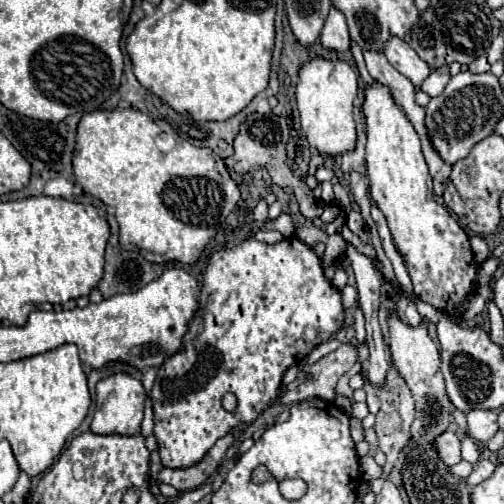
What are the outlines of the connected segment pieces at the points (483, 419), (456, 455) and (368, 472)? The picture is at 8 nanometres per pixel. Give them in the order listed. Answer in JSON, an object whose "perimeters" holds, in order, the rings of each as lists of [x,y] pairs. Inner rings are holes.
{"perimeters":[[[[474,409],[468,413],[468,433],[480,443],[490,441],[498,431],[498,413],[486,409]]],[[[448,429],[446,433],[442,433],[436,439],[436,449],[440,453],[440,459],[446,465],[456,465],[456,463],[462,461],[462,455],[460,455],[460,439],[458,439],[458,435],[452,429]]],[[[370,455],[362,457],[362,459],[360,459],[360,465],[362,465],[362,477],[364,477],[366,481],[372,481],[372,479],[376,479],[376,477],[382,475],[382,467],[378,467],[376,461],[374,461]]]]}

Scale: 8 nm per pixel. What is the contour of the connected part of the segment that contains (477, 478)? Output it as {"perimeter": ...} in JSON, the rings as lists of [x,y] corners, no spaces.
{"perimeter":[[[482,459],[482,461],[478,461],[478,463],[476,463],[476,467],[474,467],[472,475],[466,479],[466,483],[468,483],[470,487],[474,487],[474,485],[482,483],[484,479],[492,477],[492,471],[494,471],[494,469],[496,469],[496,465],[494,465],[494,463],[490,463],[488,459]]]}

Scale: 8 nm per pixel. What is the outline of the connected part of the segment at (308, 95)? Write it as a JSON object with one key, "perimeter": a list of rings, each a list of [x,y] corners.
{"perimeter":[[[314,59],[300,69],[296,85],[296,103],[300,111],[302,131],[312,147],[320,153],[336,157],[356,149],[356,123],[352,115],[354,99],[358,93],[358,75],[344,61]]]}

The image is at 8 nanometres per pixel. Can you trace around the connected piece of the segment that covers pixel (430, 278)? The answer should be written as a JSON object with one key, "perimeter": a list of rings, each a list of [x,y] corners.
{"perimeter":[[[374,83],[366,89],[366,167],[370,179],[370,193],[378,209],[386,215],[392,241],[404,257],[408,275],[414,283],[418,299],[436,309],[454,313],[472,293],[478,263],[474,259],[470,239],[458,221],[438,205],[432,191],[432,177],[422,157],[420,139],[404,111],[394,105],[388,89]]]}

